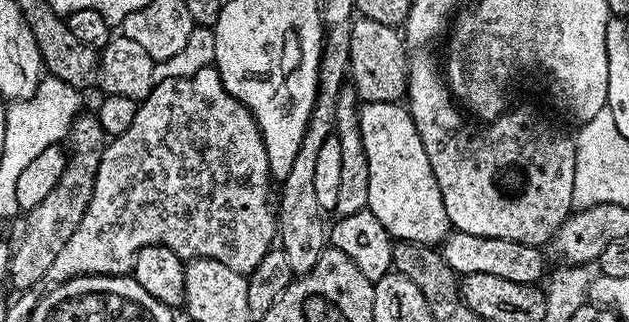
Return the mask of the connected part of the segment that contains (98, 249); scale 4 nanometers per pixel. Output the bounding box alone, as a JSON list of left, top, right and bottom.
[45,67,279,286]

